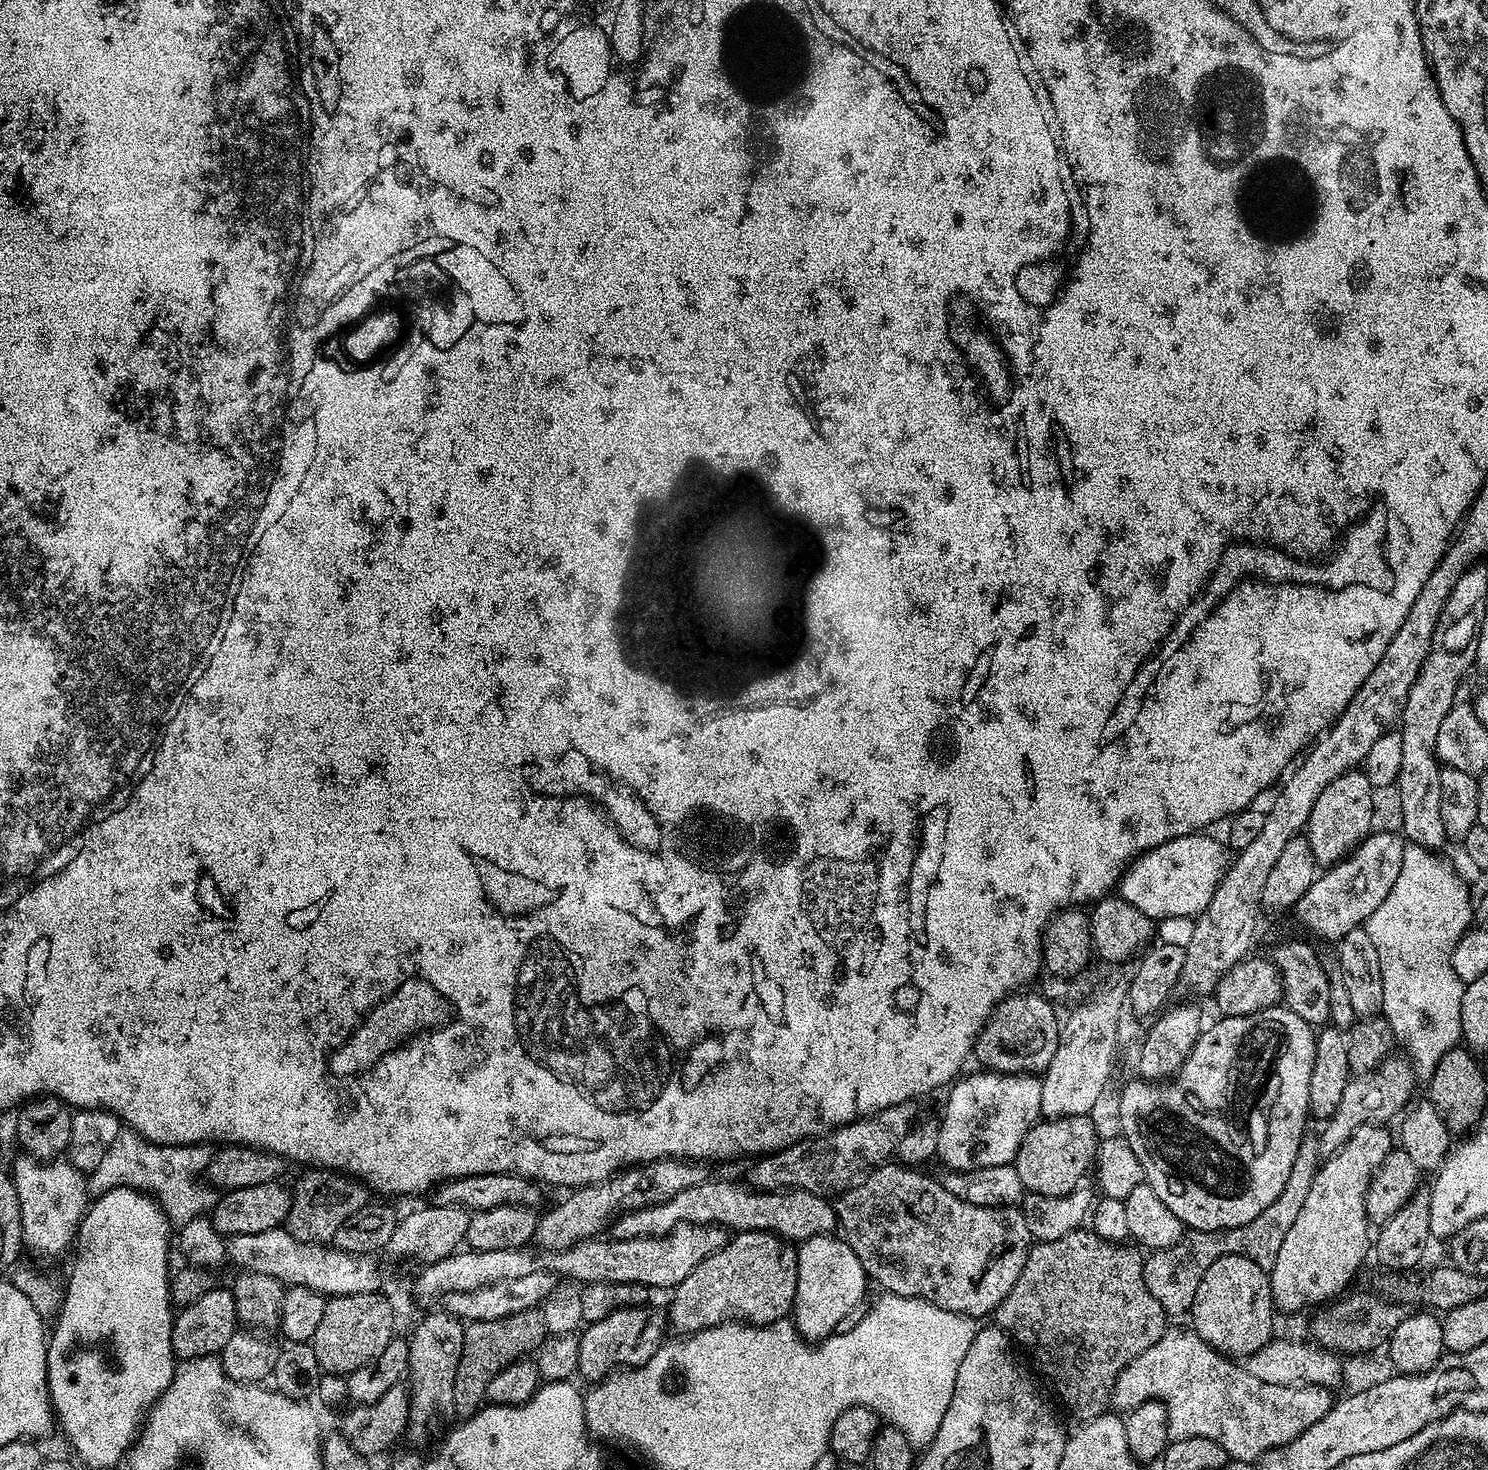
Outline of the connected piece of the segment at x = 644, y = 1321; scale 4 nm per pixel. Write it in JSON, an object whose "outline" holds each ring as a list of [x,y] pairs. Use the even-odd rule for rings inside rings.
{"outline":[[[648,1306],[623,1308],[598,1322],[587,1325],[579,1333],[576,1372],[587,1382],[599,1382],[617,1370],[640,1368],[660,1349],[660,1320]]]}

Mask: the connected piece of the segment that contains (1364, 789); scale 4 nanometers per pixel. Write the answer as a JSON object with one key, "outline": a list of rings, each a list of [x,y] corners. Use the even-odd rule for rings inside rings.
{"outline":[[[1353,770],[1342,774],[1342,778],[1334,778],[1322,794],[1318,794],[1318,802],[1314,802],[1314,810],[1310,810],[1306,835],[1310,842],[1312,857],[1317,865],[1335,866],[1349,854],[1359,848],[1361,842],[1373,831],[1372,795],[1374,789],[1370,778],[1363,770]]]}

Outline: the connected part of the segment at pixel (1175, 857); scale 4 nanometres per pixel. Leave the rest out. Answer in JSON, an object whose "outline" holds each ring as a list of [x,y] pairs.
{"outline":[[[1212,834],[1179,836],[1137,856],[1121,875],[1120,899],[1142,910],[1154,922],[1167,916],[1195,918],[1205,912],[1230,865],[1229,849],[1208,835]]]}

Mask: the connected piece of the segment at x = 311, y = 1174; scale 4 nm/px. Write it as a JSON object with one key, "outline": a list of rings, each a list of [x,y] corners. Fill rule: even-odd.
{"outline":[[[312,1170],[305,1173],[297,1182],[296,1188],[291,1189],[292,1205],[288,1211],[286,1227],[298,1242],[327,1245],[355,1212],[368,1207],[370,1192],[361,1181],[347,1174],[328,1172],[324,1175]]]}

